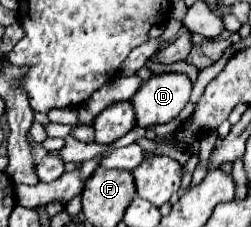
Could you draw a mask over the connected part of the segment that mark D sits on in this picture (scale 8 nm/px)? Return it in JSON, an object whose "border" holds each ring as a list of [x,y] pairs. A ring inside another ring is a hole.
{"border":[[[185,73],[153,75],[133,95],[135,121],[139,127],[155,127],[175,119],[189,103],[191,79]]]}

